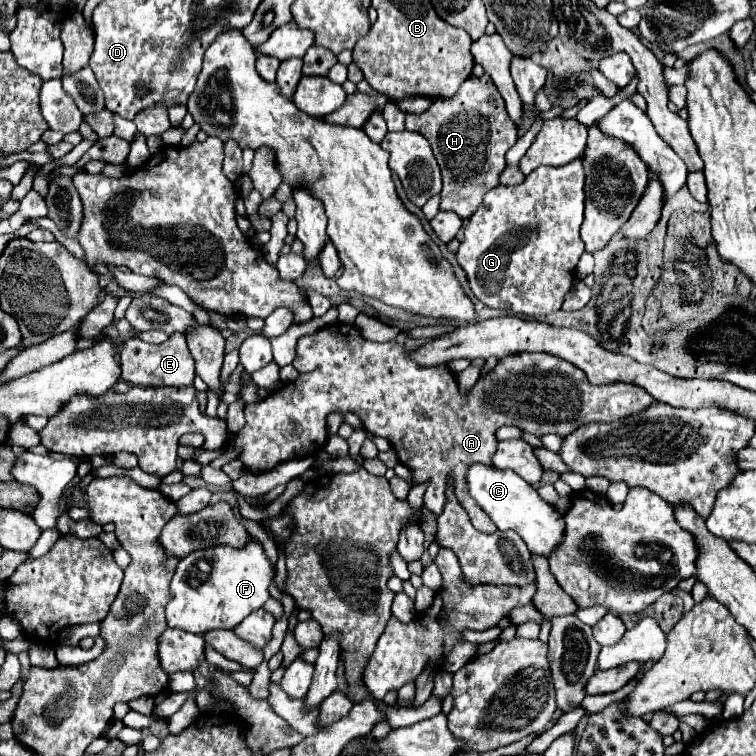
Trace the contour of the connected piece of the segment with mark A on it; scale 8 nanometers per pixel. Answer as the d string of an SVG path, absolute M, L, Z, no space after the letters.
M338 322L338 324L326 326L324 330L328 330L328 332L320 334L320 336L322 336L324 340L328 340L328 344L322 344L322 346L330 346L330 342L332 342L332 362L330 362L330 364L324 364L324 366L320 366L320 368L316 368L314 372L300 374L298 380L288 382L288 384L284 384L282 388L270 392L270 396L266 396L262 402L258 402L258 404L248 404L248 406L244 408L246 426L240 430L240 434L236 434L236 436L232 438L232 442L224 448L224 452L230 450L230 448L242 448L240 460L244 462L244 466L246 466L250 472L256 472L256 474L258 474L258 472L266 472L266 470L272 470L272 468L274 468L276 464L280 464L280 462L286 462L286 460L292 460L292 458L302 458L302 456L308 456L310 452L318 452L318 450L324 446L324 442L326 442L326 418L328 418L328 414L332 414L332 412L342 412L342 414L344 414L344 412L352 412L352 414L356 414L356 416L360 418L364 430L368 430L368 432L372 432L372 434L376 434L376 436L382 436L382 438L386 438L386 440L392 444L392 448L394 448L396 454L398 454L400 464L404 464L404 466L410 470L414 484L424 484L424 482L428 484L428 488L426 488L426 492L424 492L424 506L426 506L430 512L434 512L434 514L442 512L442 508L444 508L444 504L446 504L448 480L452 478L454 496L458 498L460 506L468 512L468 516L470 516L474 528L480 530L480 532L486 532L486 534L494 532L494 530L496 530L496 524L490 520L490 516L486 516L486 512L482 512L482 508L478 508L478 504L474 504L474 500L470 500L470 494L466 492L466 468L468 468L470 464L490 464L490 466L492 466L492 456L494 456L496 446L498 446L496 430L498 430L500 426L518 426L520 430L530 432L530 434L536 434L536 436L544 436L544 434L554 432L554 434L558 434L558 436L564 438L564 436L568 436L570 432L574 432L574 430L576 430L578 426L582 426L582 424L588 424L588 422L616 422L616 420L620 420L620 418L624 418L624 416L630 416L630 414L636 414L636 412L646 410L646 408L654 402L654 398L652 398L644 388L640 388L640 386L634 386L634 384L604 384L604 386L594 386L594 384L590 384L590 382L586 380L584 372L582 372L580 368L576 368L574 364L570 364L570 362L566 362L566 360L562 360L562 358L558 358L558 356L552 356L552 354L534 354L534 352L510 354L510 356L498 360L498 366L492 368L490 374L480 376L478 382L476 382L466 394L462 394L462 392L458 390L458 380L456 380L454 372L452 372L446 364L442 364L442 366L432 366L432 368L422 368L422 366L414 364L414 362L408 358L408 354L414 352L414 348L418 348L418 344L422 344L422 340L412 338L408 332L400 332L398 338L394 338L392 342L378 344L378 342L370 342L370 340L362 338L360 332L358 332L358 328L356 328L354 324Z

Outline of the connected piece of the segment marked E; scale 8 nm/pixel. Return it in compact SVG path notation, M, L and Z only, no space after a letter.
M172 334L166 342L152 346L142 342L140 338L128 340L120 352L122 356L122 380L132 386L190 386L196 378L194 370L194 358L188 352L186 336L184 334Z

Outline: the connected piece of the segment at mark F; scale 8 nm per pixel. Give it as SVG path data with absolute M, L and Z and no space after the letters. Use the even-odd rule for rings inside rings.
M256 540L248 542L246 548L240 548L240 550L230 546L216 546L202 552L192 552L178 562L178 568L174 572L174 578L170 584L172 600L166 604L166 624L168 628L178 628L198 636L204 636L210 630L234 630L246 616L250 616L250 612L262 608L262 604L270 598L268 586L270 586L272 574L274 570L270 568L270 560L266 558L264 548ZM202 560L210 562L208 576L202 576Z

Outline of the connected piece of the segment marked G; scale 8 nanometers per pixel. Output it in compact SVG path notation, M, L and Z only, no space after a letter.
M576 158L570 164L564 164L564 166L558 166L558 168L540 166L530 176L526 176L526 180L518 186L496 186L496 188L492 188L484 196L484 202L480 204L478 212L468 220L468 224L464 228L464 240L460 242L460 248L456 252L458 264L468 276L472 294L490 308L502 308L502 310L508 310L508 312L514 312L514 314L526 314L526 316L534 316L534 318L560 310L560 306L564 302L564 296L572 288L576 264L578 264L578 260L584 252L584 246L582 246L582 240L580 240L580 224L582 224L582 218L584 218L582 214L584 214L584 166L582 166L582 158Z

